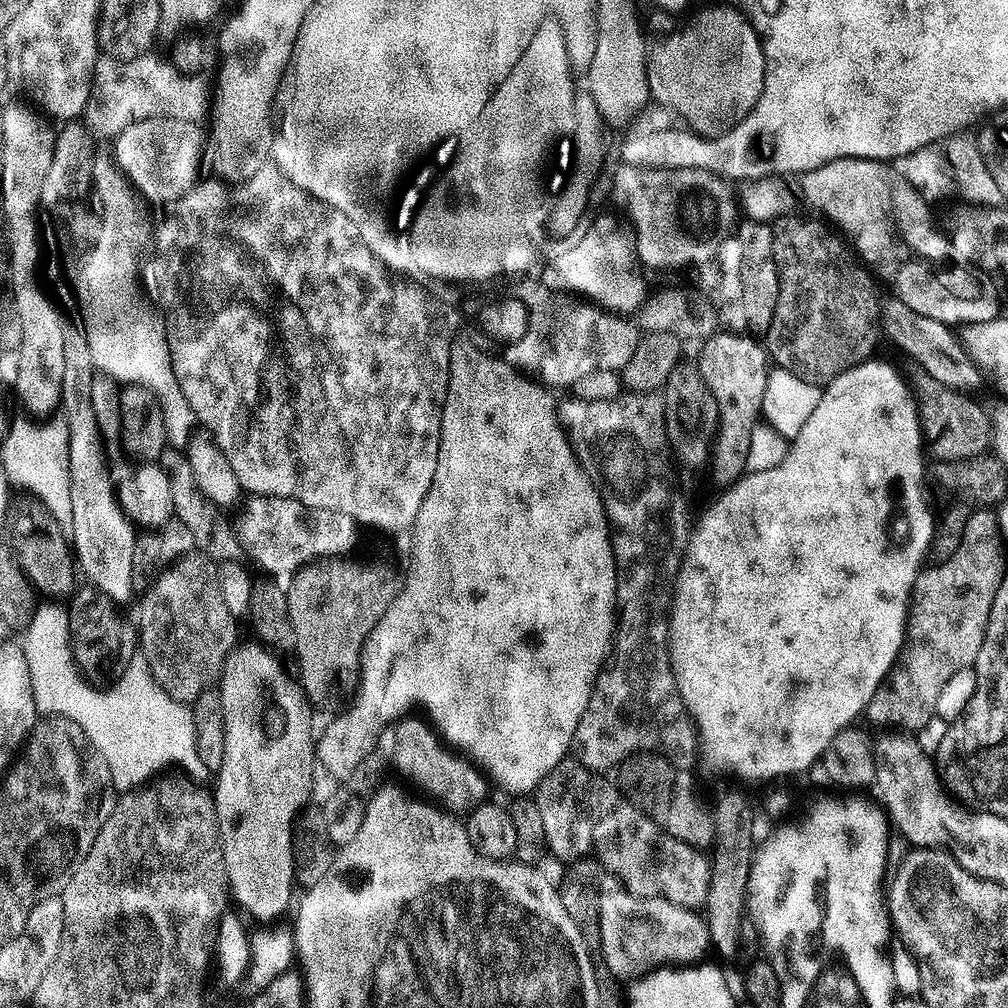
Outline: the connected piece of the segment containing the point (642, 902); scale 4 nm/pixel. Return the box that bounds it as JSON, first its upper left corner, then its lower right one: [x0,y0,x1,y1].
[600,890,708,982]

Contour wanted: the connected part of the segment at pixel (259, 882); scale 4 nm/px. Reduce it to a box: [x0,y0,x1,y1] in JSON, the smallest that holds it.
[214,643,318,916]

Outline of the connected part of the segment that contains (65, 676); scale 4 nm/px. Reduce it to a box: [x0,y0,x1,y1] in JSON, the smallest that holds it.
[22,603,201,793]

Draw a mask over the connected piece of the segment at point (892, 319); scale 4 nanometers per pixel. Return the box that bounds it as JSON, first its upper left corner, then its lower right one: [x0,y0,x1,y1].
[879,295,982,390]

